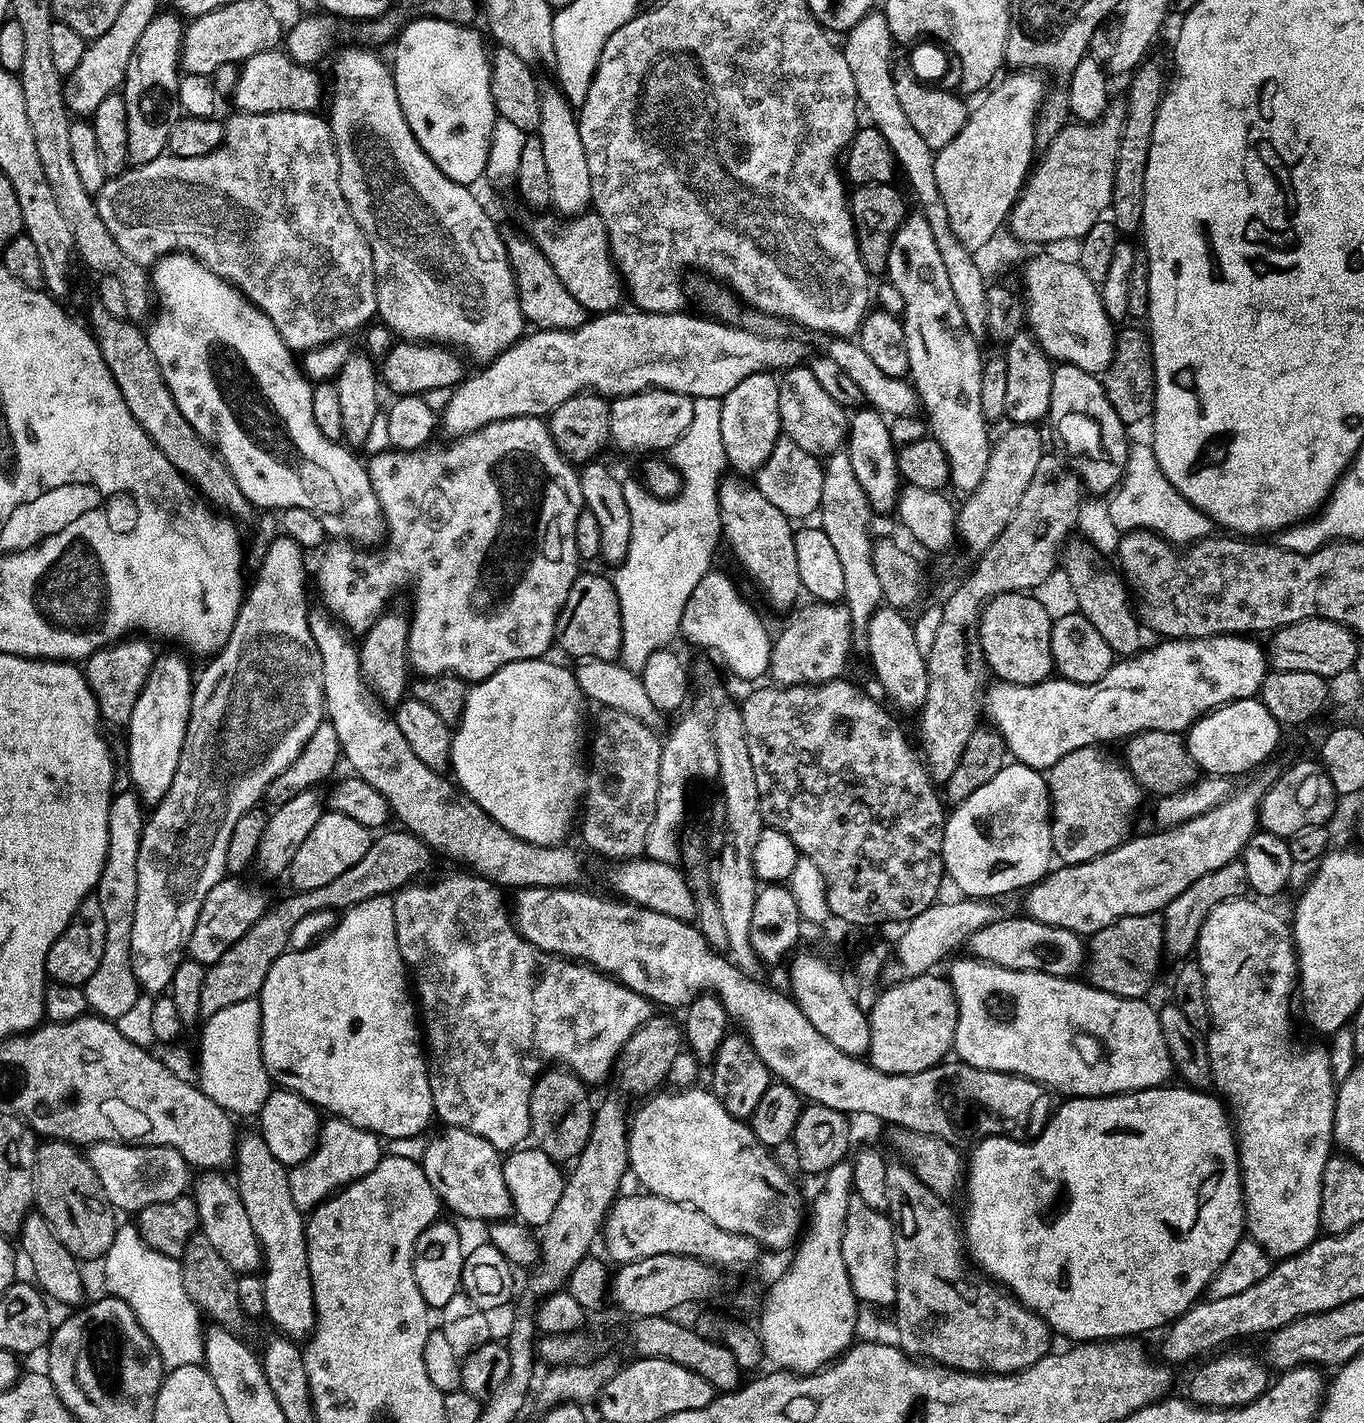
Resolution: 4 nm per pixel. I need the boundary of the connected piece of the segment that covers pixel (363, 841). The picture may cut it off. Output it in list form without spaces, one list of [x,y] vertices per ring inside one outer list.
[[[325,811],[324,815],[318,818],[318,826],[314,826],[310,834],[306,834],[306,842],[298,846],[298,854],[294,854],[290,869],[293,884],[291,887],[303,890],[326,886],[326,882],[331,882],[338,878],[338,874],[350,870],[350,866],[354,866],[354,862],[358,862],[358,858],[366,854],[372,841],[369,829],[354,822],[354,818],[346,818],[346,814],[341,812]]]

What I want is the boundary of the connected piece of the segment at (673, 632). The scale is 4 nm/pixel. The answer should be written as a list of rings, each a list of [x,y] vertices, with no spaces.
[[[695,397],[694,418],[682,434],[678,443],[670,449],[670,463],[680,476],[680,490],[675,496],[661,498],[652,495],[639,479],[623,481],[626,494],[626,506],[630,506],[630,550],[626,558],[615,569],[614,583],[620,617],[622,618],[622,646],[619,659],[625,668],[640,674],[646,666],[646,660],[659,648],[667,648],[672,639],[680,632],[683,608],[693,593],[698,582],[702,581],[713,567],[712,551],[716,543],[722,540],[722,525],[720,523],[720,481],[726,472],[724,447],[722,446],[722,410],[721,398]]]

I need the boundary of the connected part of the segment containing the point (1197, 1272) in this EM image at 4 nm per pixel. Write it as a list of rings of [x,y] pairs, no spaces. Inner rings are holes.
[[[1161,1086],[1159,1088],[1143,1088],[1140,1092],[1122,1092],[1119,1096],[1078,1096],[1065,1099],[1064,1105],[1056,1112],[1056,1117],[1044,1128],[1044,1133],[1037,1140],[1032,1140],[1029,1144],[1023,1144],[1023,1139],[1010,1136],[991,1136],[985,1140],[979,1141],[971,1149],[970,1159],[966,1164],[966,1196],[968,1192],[968,1209],[962,1212],[962,1235],[966,1245],[966,1252],[978,1265],[979,1271],[985,1276],[996,1281],[1003,1286],[1011,1295],[1015,1296],[1024,1307],[1035,1312],[1037,1316],[1043,1318],[1053,1333],[1061,1332],[1064,1336],[1069,1336],[1072,1342],[1107,1342],[1113,1338],[1136,1338],[1141,1334],[1139,1332],[1148,1332],[1151,1328],[1163,1329],[1171,1325],[1176,1317],[1183,1312],[1188,1311],[1193,1304],[1197,1303],[1205,1295],[1206,1289],[1215,1278],[1216,1272],[1230,1258],[1230,1254],[1238,1246],[1238,1242],[1246,1232],[1246,1205],[1244,1202],[1244,1181],[1240,1171],[1240,1154],[1238,1151],[1238,1136],[1230,1123],[1230,1112],[1223,1099],[1209,1094],[1204,1090],[1197,1090],[1187,1086],[1172,1088],[1173,1086]]]

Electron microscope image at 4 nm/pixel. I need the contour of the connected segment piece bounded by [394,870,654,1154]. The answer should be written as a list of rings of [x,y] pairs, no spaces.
[[[456,870],[453,876],[444,876],[433,884],[416,882],[407,888],[401,888],[394,896],[394,922],[396,923],[396,948],[402,954],[404,967],[410,973],[410,980],[416,983],[414,996],[420,999],[422,1016],[422,1032],[426,1037],[426,1059],[428,1061],[428,1090],[435,1115],[445,1121],[445,1125],[453,1128],[465,1128],[468,1132],[478,1134],[478,1138],[486,1138],[501,1154],[507,1154],[523,1145],[532,1131],[530,1104],[532,1088],[540,1073],[549,1066],[566,1066],[567,1071],[579,1076],[585,1084],[595,1086],[608,1075],[613,1075],[624,1047],[635,1032],[652,1019],[654,1005],[651,1000],[625,987],[618,980],[606,976],[587,964],[566,960],[562,956],[551,956],[548,952],[538,950],[530,942],[522,939],[516,930],[510,908],[504,905],[505,893],[492,881],[482,876],[469,874],[464,870]]]

